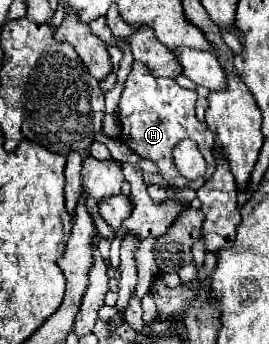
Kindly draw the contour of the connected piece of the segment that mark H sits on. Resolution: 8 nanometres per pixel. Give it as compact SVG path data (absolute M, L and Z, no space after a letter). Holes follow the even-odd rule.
M134 62L132 72L128 74L120 98L120 124L122 124L122 134L120 140L128 144L128 148L138 154L140 158L152 160L158 166L158 174L176 188L192 188L198 190L200 186L206 184L206 180L214 174L214 158L212 158L212 146L214 146L214 134L208 130L206 122L200 122L194 114L196 106L196 92L194 90L184 90L180 88L172 78L156 78L148 70L144 62ZM184 136L192 138L200 152L204 154L208 162L208 170L202 178L198 180L186 180L178 174L178 170L172 164L172 148L176 142L180 142Z

